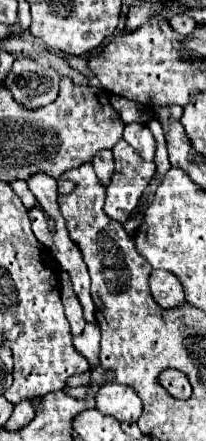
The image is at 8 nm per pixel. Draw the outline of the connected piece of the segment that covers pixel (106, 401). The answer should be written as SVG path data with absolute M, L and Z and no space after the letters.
M119 383L103 385L95 397L95 403L99 413L111 415L119 423L125 421L135 423L141 415L141 399L127 385L119 385Z

